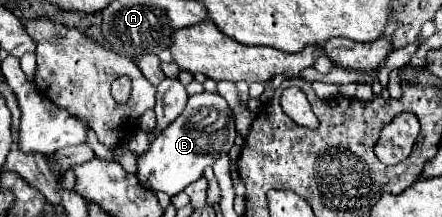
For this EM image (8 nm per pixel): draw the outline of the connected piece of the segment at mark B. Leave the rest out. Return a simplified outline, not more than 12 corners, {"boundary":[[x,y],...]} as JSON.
{"boundary":[[219,93],[185,111],[137,159],[151,191],[181,193],[237,131]]}

